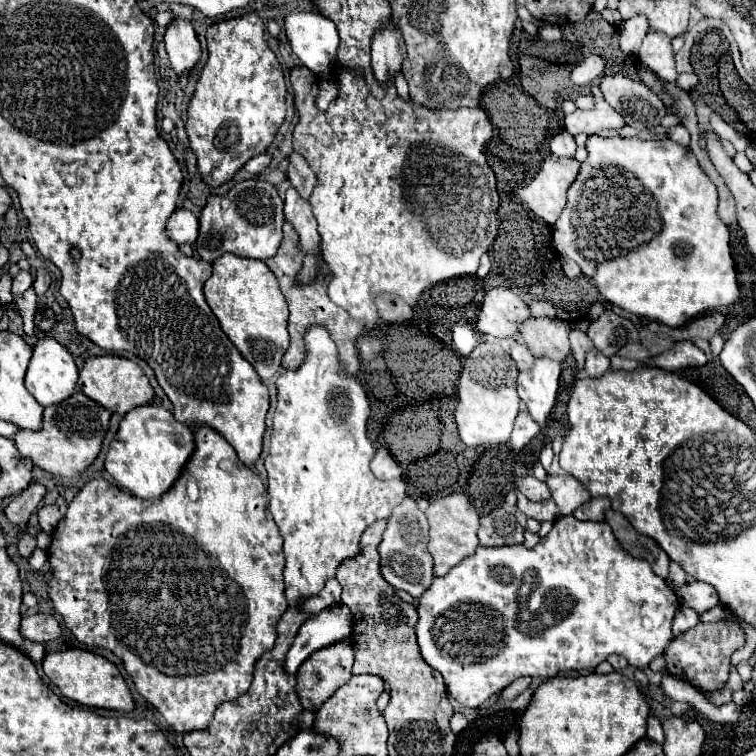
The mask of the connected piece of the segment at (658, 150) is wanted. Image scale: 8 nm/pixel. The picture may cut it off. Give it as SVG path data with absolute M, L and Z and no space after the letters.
M591 135L587 139L585 149L589 151L589 157L581 163L581 169L575 177L575 181L581 181L581 185L571 185L567 189L567 205L561 211L559 219L555 221L555 247L559 253L571 257L587 275L593 279L595 287L599 289L601 295L611 303L617 305L633 315L647 317L653 321L661 321L671 327L681 327L699 313L713 311L719 307L729 307L739 301L739 289L737 289L737 277L735 277L735 265L731 257L731 247L729 247L729 227L717 217L717 189L711 183L711 179L701 171L697 157L693 155L691 149L681 147L679 143L673 143L671 139L623 139L623 137L599 137Z

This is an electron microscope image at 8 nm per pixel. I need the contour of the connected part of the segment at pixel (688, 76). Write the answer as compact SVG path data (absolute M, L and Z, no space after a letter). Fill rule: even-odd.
M684 73L680 74L677 78L677 86L684 90L684 91L690 91L698 84L698 77L695 75L695 73ZM691 81L695 81L695 83L691 83Z

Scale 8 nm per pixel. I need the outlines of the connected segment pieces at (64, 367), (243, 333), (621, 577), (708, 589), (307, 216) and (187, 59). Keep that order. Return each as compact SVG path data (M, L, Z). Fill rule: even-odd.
M49 337L39 339L37 345L33 347L33 357L31 357L31 363L27 369L25 387L29 389L29 393L33 393L33 397L43 407L69 399L77 391L77 365L75 365L71 353L55 339L49 339Z
M221 255L213 261L213 275L205 281L203 293L209 307L219 319L221 329L239 349L239 353L255 367L263 381L281 371L281 357L289 347L289 307L273 277L271 269L259 259Z
M561 517L553 525L549 535L535 545L535 549L527 549L523 545L477 547L477 551L471 557L463 559L447 575L435 577L433 585L419 599L419 605L417 605L419 619L415 625L415 633L417 633L421 657L425 659L425 663L429 667L433 667L435 671L439 671L443 675L445 685L447 685L447 693L453 699L457 699L461 705L475 709L475 707L481 707L491 695L499 693L501 689L505 689L509 683L513 683L519 677L549 679L549 677L557 677L557 673L563 673L563 671L595 669L611 653L623 655L629 661L629 665L633 665L633 667L649 665L649 661L653 661L657 655L661 655L663 649L669 645L669 641L673 639L671 625L673 625L673 617L675 617L677 607L679 607L679 599L677 599L675 591L669 587L669 583L665 579L657 577L647 561L637 561L635 557L629 557L629 553L625 553L621 549L621 545L617 545L617 539L613 537L609 525L605 525L603 521L593 523L593 521L577 521L575 517Z
M699 581L685 583L677 591L677 595L679 595L679 599L685 607L695 609L697 613L705 613L705 611L709 611L711 607L715 607L719 603L717 591L711 585L705 585L705 583L699 583Z
M289 187L285 195L285 217L293 223L301 237L301 247L309 253L309 249L319 249L319 235L317 235L317 221L311 213L309 201L301 199L301 195Z
M175 17L175 21L167 25L165 47L171 59L171 67L177 75L181 75L183 71L191 71L201 57L201 47L193 25L191 21L181 17Z

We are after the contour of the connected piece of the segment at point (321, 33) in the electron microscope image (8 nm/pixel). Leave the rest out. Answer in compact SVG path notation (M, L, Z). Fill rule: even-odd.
M289 13L283 17L291 51L315 75L329 75L335 63L339 33L333 21L319 13Z

